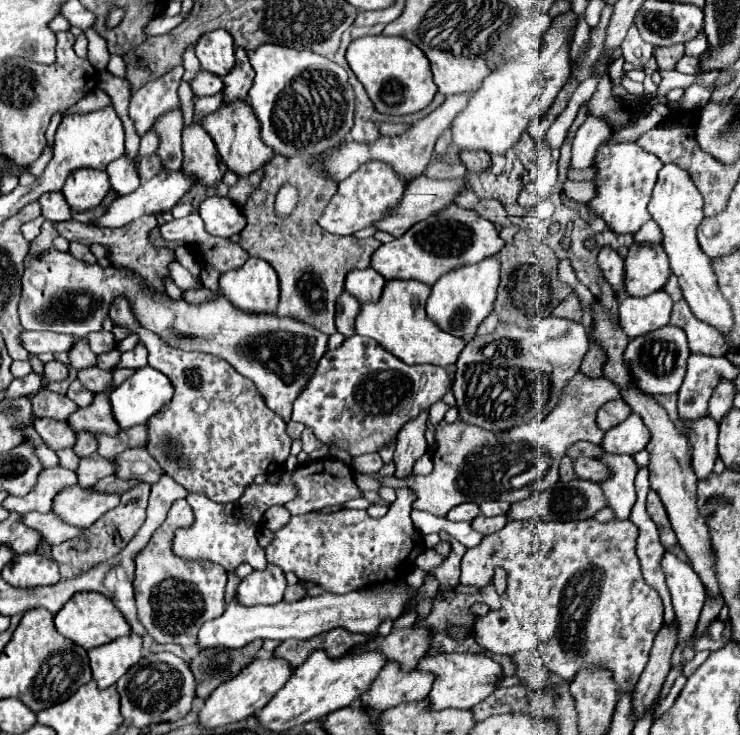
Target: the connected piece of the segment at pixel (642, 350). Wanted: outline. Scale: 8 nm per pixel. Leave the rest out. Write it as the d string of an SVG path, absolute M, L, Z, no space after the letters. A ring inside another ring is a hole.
M672 324L630 340L624 350L624 362L630 374L634 376L636 386L644 394L674 394L676 390L680 390L680 384L686 376L688 356L690 356L690 348L684 330Z

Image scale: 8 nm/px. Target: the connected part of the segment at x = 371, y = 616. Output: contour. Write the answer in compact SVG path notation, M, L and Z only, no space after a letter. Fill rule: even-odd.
M396 584L390 592L388 590L376 590L376 592L348 592L348 594L322 594L322 596L306 596L298 602L280 602L274 606L242 606L238 602L238 594L230 600L226 612L210 620L200 628L198 642L200 648L242 648L248 642L256 638L272 638L272 640L288 640L288 638L298 638L298 640L310 640L322 632L328 632L332 628L346 628L352 632L360 634L374 634L380 626L382 620L392 618L396 620L404 608L408 606L408 596Z

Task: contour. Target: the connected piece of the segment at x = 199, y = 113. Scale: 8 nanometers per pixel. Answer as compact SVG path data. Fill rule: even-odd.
M223 90L212 97L202 97L195 101L193 123L200 124L206 114L216 111L222 104Z

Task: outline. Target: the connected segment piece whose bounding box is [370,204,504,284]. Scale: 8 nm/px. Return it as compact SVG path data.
M448 206L440 214L426 218L424 222L414 224L404 236L382 244L372 254L372 268L380 272L386 280L420 280L426 284L434 284L446 272L476 264L488 256L494 256L504 242L500 240L496 228L486 218L478 216L476 210L466 210L462 206Z

